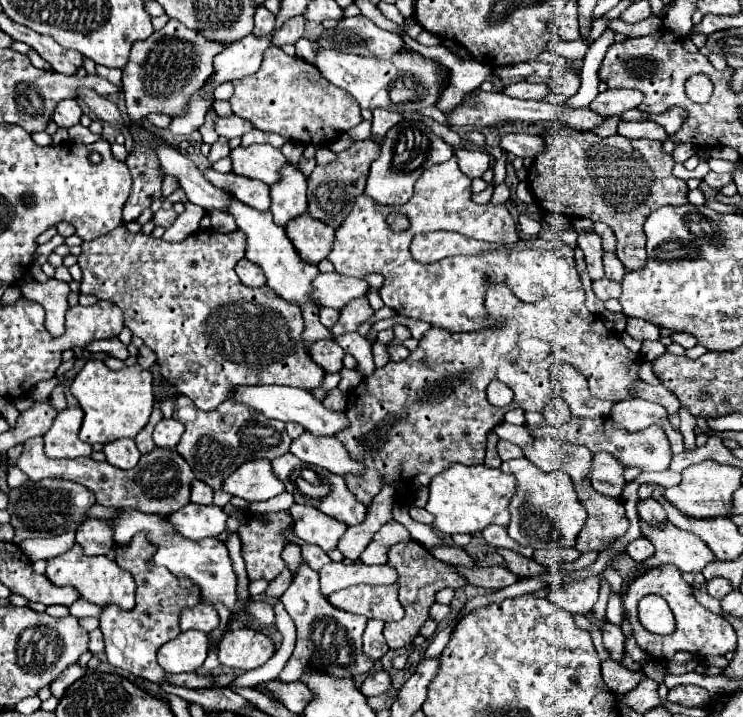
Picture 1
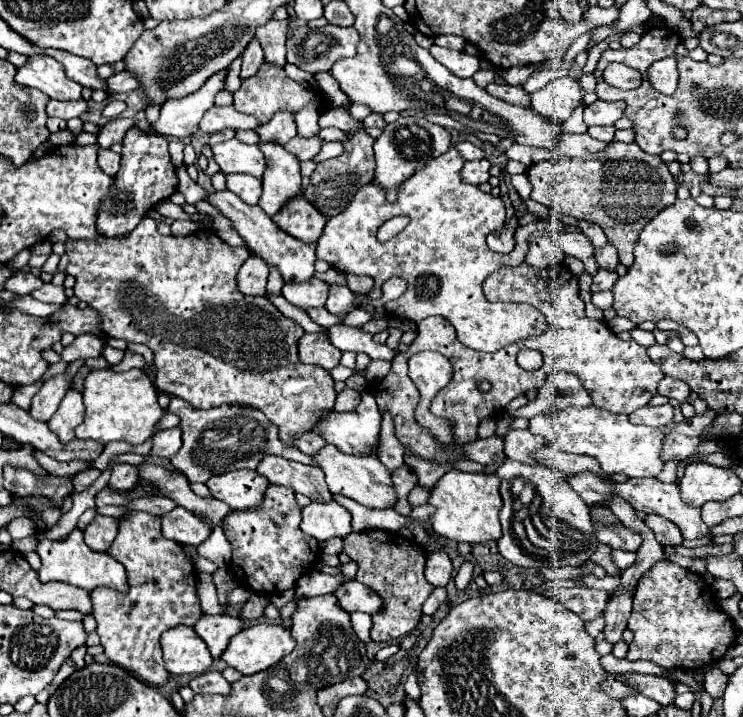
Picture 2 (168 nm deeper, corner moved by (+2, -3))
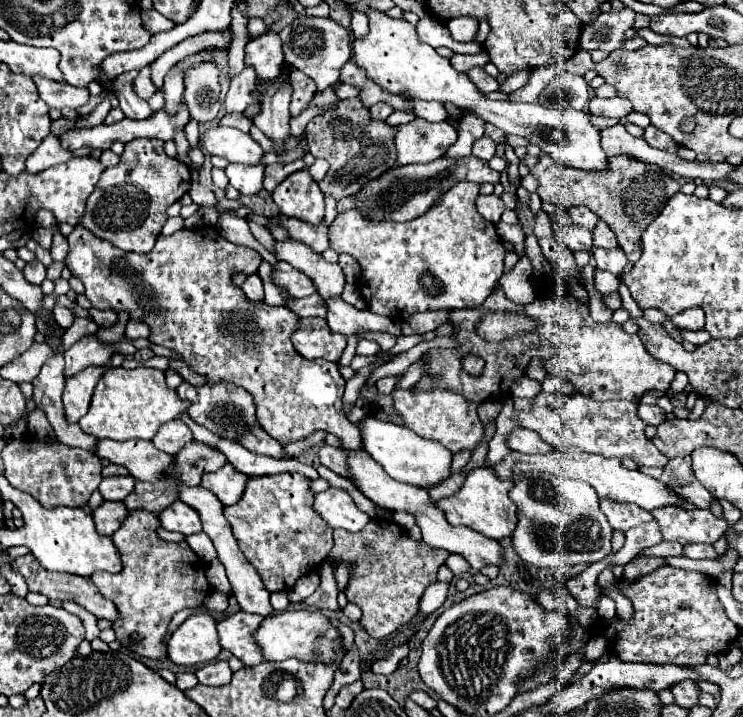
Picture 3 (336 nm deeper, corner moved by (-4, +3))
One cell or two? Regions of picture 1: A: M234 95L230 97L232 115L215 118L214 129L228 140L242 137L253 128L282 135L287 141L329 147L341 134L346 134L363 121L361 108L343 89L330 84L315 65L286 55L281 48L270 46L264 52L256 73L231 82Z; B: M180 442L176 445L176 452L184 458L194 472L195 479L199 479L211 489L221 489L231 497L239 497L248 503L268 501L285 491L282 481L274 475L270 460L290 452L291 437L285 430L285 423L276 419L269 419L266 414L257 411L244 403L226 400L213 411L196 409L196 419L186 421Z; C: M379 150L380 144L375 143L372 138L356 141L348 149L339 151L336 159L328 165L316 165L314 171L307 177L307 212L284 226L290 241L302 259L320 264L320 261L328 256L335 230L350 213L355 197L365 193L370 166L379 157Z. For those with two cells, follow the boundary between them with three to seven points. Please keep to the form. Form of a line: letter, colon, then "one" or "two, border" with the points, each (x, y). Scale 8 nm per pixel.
A: two, border (233, 111), (235, 114), (245, 118), (253, 127)
B: two, border (269, 460), (247, 460), (240, 464), (221, 483), (221, 487)
C: two, border (307, 213), (325, 222), (334, 230)

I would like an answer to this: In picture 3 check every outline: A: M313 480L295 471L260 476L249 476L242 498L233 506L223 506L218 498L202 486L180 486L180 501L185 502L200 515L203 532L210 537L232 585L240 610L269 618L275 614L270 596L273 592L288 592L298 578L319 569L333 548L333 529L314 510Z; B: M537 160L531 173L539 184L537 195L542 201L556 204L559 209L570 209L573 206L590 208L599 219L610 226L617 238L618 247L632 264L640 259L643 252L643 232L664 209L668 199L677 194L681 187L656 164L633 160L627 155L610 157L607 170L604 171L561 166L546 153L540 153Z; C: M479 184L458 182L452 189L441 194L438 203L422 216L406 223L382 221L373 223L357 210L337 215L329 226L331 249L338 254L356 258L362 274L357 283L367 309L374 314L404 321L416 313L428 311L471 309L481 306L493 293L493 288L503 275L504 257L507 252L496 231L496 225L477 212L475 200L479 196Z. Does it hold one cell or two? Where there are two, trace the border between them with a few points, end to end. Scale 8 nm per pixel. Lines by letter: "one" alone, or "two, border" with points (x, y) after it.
A: two, border (225, 507), (222, 513), (239, 550), (254, 568), (264, 587), (270, 593)
B: one
C: one

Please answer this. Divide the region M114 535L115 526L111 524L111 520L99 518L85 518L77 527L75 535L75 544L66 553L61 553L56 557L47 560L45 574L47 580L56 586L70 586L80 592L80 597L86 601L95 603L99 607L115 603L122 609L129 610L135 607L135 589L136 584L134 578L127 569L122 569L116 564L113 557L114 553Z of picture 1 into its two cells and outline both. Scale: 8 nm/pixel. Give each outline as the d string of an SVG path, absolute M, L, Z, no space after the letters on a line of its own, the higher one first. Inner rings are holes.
M85 518L77 527L75 542L86 555L110 556L114 553L115 526L111 520Z
M77 542L66 553L48 559L45 574L51 584L74 587L80 592L82 599L95 603L99 607L111 603L115 603L125 610L135 607L136 584L129 571L119 567L112 556L86 555L82 546Z

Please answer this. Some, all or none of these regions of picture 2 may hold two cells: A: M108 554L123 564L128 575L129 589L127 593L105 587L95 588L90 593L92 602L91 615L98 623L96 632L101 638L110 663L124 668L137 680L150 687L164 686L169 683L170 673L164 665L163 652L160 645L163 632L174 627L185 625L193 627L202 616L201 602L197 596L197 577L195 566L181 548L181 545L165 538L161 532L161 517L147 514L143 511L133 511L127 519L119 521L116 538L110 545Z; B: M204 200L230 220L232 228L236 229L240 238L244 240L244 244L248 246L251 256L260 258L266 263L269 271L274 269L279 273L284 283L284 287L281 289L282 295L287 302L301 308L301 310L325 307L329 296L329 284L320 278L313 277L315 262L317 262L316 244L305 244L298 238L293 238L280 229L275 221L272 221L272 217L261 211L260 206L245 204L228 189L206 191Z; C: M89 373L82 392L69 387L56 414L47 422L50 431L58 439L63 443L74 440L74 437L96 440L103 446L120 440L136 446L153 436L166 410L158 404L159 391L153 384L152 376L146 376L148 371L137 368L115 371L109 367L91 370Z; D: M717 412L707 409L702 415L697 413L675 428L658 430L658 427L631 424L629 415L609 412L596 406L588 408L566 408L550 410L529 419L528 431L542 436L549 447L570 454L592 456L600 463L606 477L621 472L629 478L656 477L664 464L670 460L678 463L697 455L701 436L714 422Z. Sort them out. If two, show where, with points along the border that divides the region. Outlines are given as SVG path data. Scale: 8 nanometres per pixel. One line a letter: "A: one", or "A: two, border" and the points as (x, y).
A: one
B: two, border (312, 276), (303, 282), (284, 283)
C: two, border (81, 392), (84, 417), (74, 429), (75, 436)
D: two, border (665, 430), (663, 444), (660, 447), (660, 458), (664, 463)

